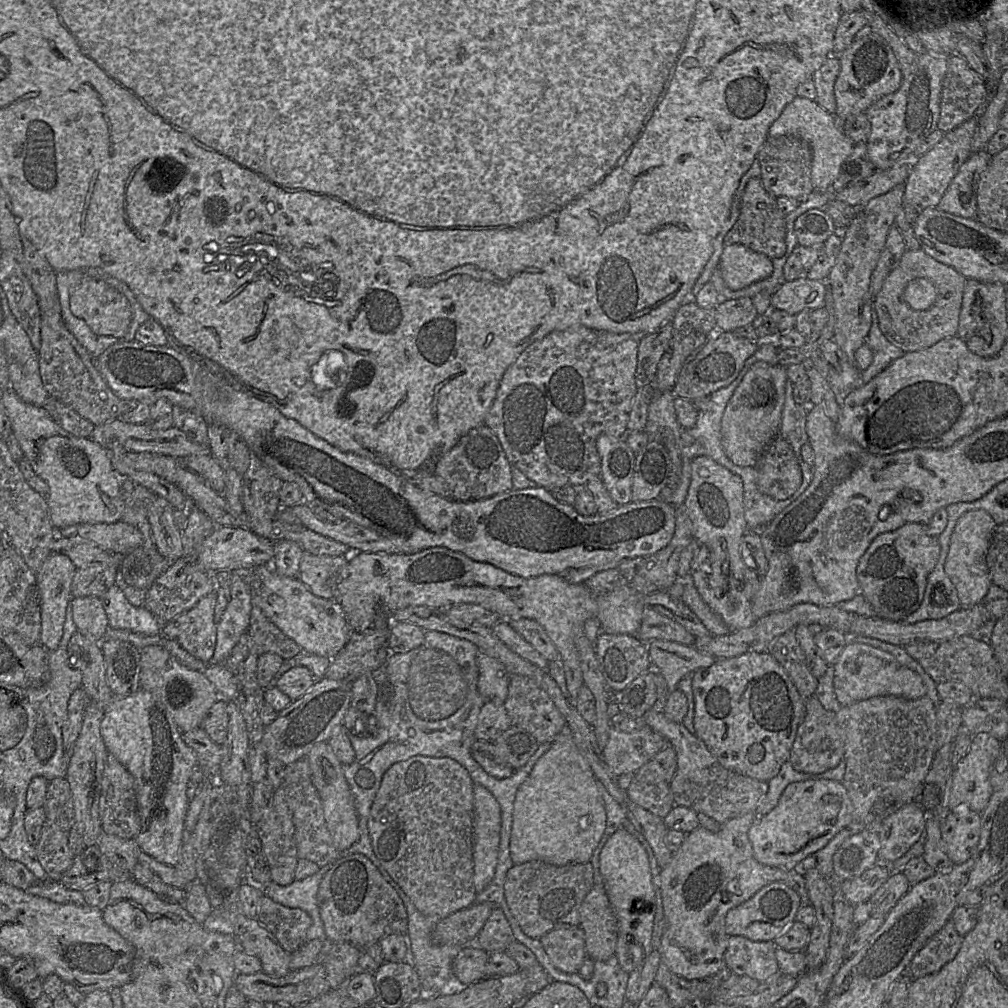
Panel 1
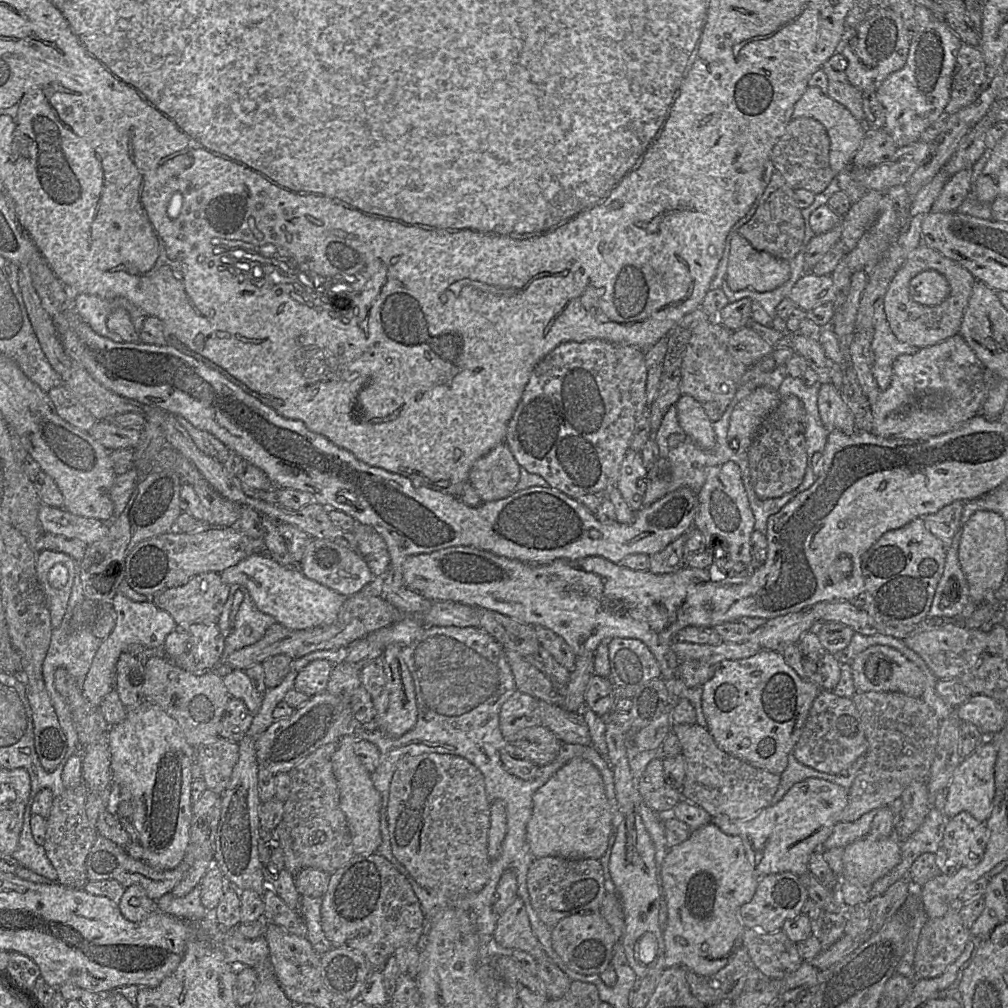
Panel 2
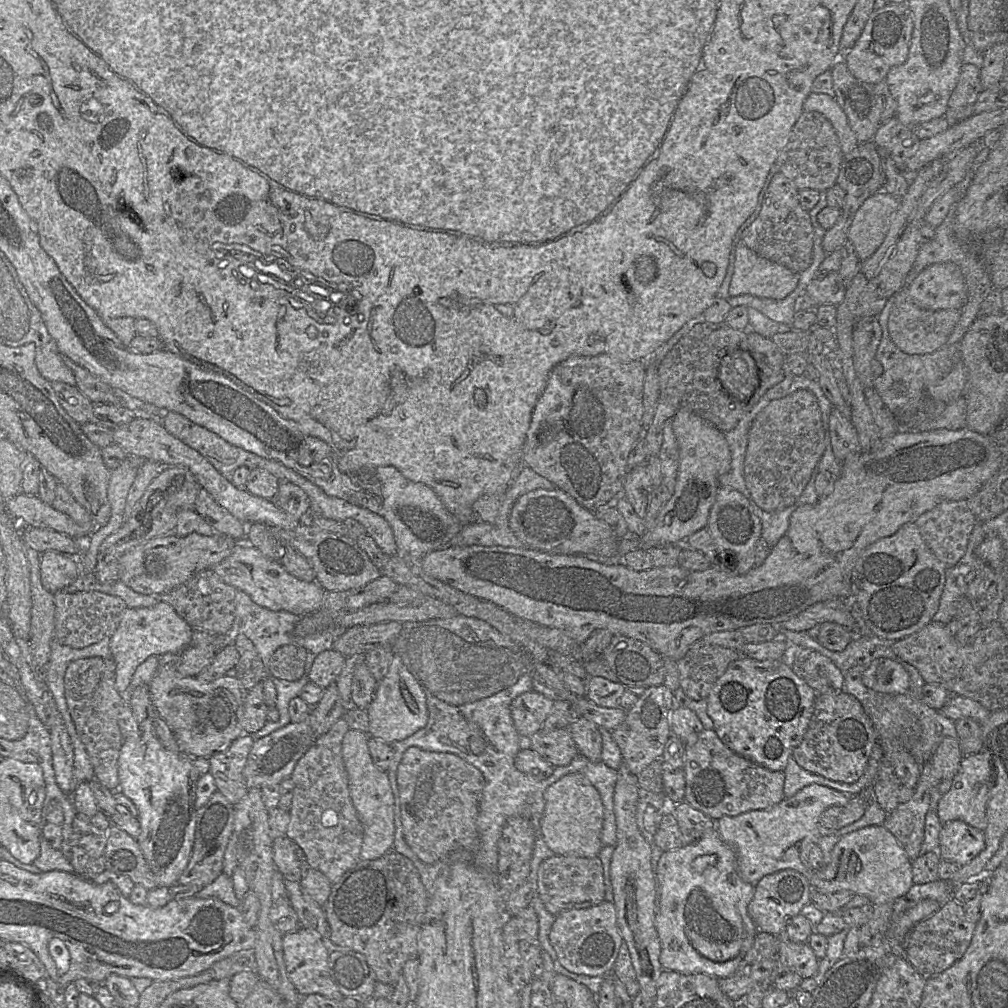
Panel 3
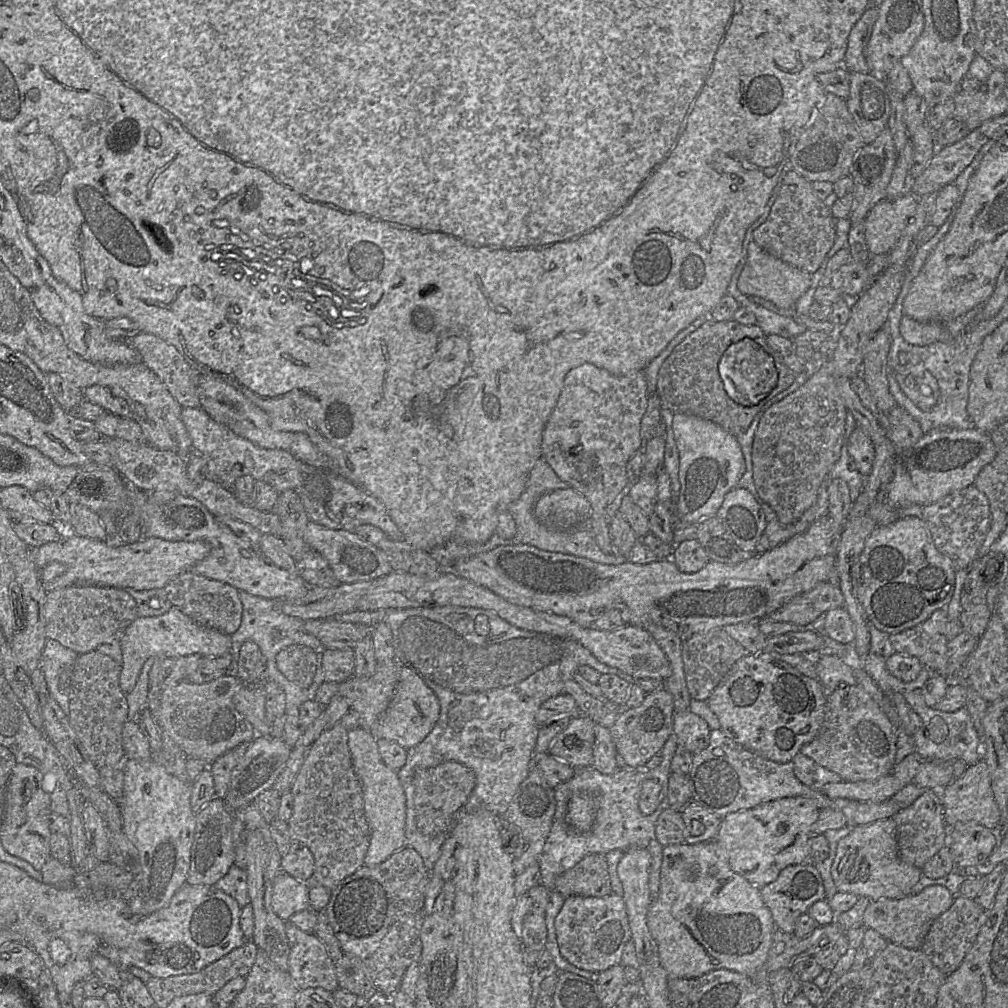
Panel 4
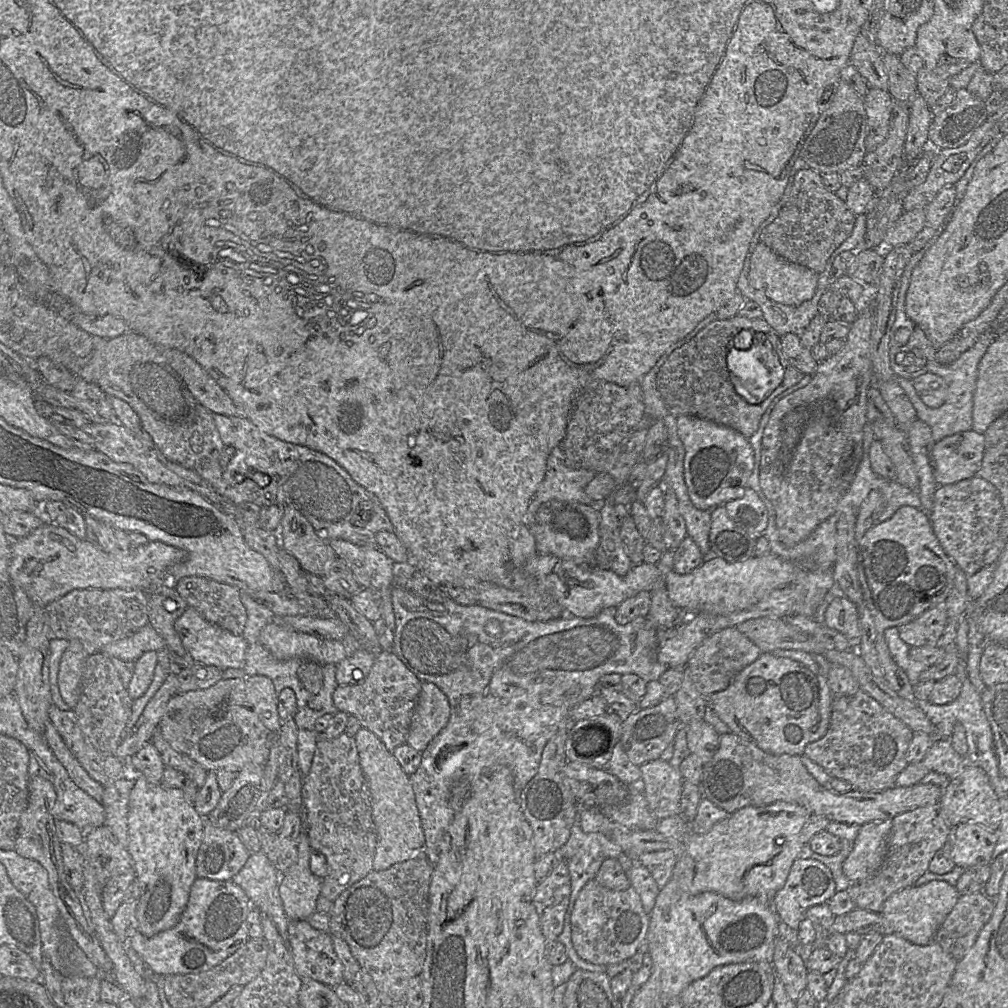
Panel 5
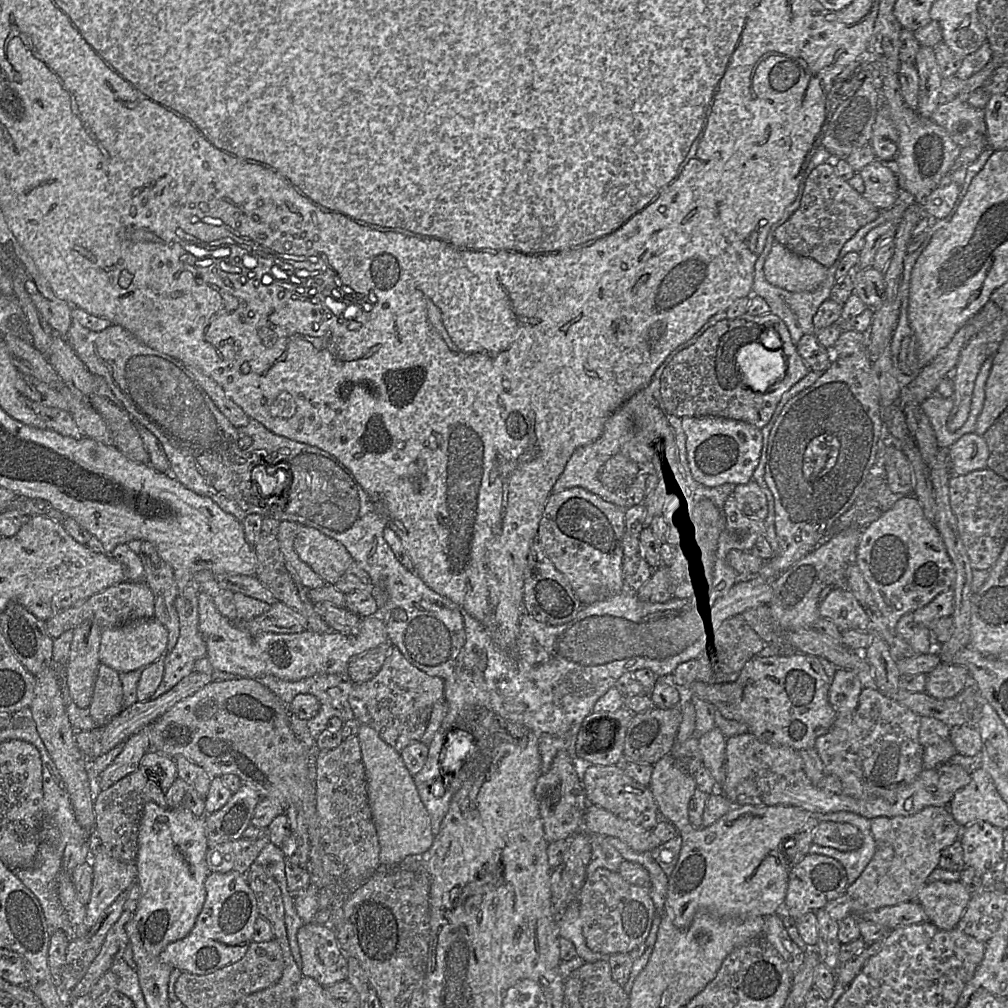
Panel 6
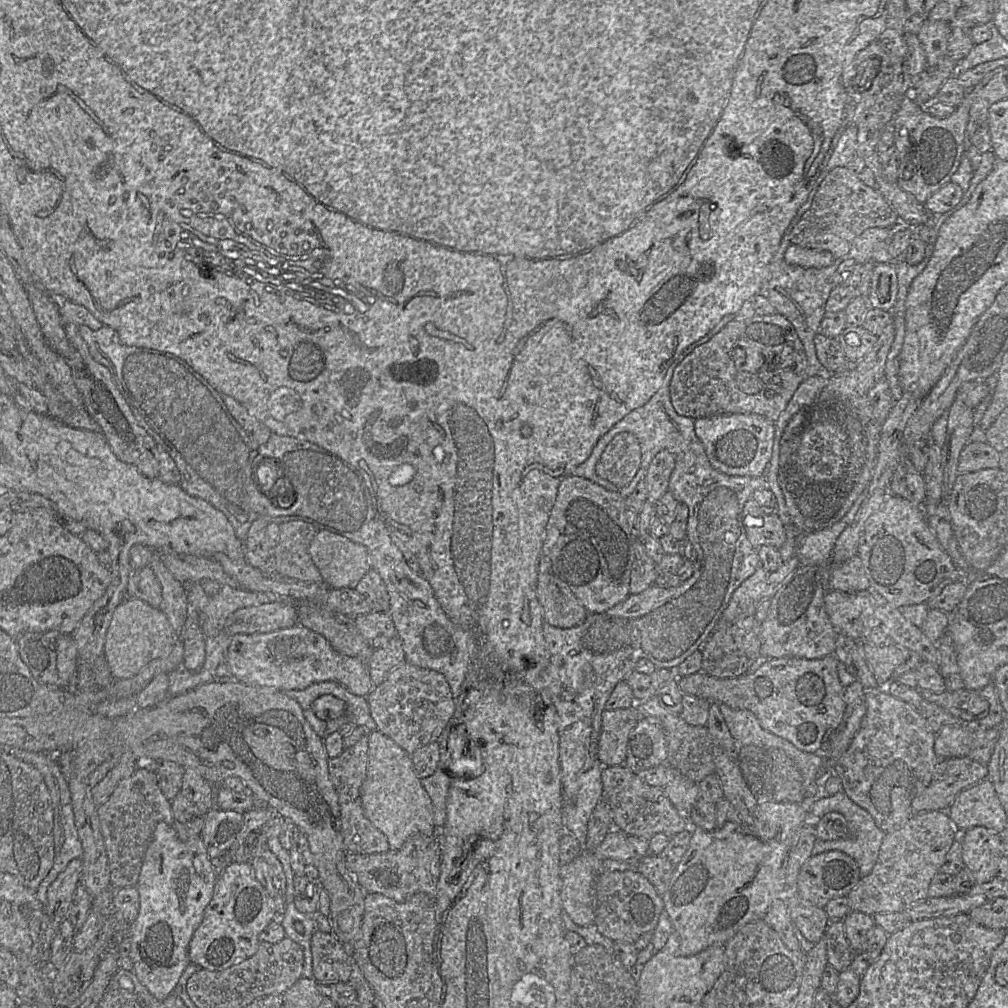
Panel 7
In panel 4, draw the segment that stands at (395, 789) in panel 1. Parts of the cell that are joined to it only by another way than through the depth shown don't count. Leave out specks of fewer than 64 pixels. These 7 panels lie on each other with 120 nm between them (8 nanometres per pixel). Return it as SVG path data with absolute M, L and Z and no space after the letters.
M456 761L416 769L412 780L417 829L425 836L447 834L454 828L454 815L467 803L476 785L475 772Z

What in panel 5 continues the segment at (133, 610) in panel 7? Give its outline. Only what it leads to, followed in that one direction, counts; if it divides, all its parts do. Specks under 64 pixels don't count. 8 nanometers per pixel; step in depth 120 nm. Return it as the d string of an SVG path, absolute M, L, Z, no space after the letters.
M146 624L128 637L105 645L101 652L109 658L135 662L143 653L161 650L165 645L160 634L150 624Z

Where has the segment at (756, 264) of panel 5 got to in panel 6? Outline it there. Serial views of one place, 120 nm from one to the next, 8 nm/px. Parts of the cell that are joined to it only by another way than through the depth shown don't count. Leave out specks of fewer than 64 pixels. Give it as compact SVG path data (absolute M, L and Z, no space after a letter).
M774 241L763 272L766 281L773 286L790 292L809 292L826 279L828 268L811 258L796 255Z

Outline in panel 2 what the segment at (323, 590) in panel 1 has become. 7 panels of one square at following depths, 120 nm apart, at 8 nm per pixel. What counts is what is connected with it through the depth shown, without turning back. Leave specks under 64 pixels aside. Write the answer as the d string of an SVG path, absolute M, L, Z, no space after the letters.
M310 537L297 568L305 577L337 592L343 597L358 593L374 577L363 558L354 551L327 539Z

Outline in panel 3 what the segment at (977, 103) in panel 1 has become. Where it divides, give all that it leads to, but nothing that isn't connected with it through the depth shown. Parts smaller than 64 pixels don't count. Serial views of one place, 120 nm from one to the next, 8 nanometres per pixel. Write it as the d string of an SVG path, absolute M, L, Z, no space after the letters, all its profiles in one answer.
M963 63L958 82L948 101L949 108L959 108L977 100L983 90L980 71L974 64Z

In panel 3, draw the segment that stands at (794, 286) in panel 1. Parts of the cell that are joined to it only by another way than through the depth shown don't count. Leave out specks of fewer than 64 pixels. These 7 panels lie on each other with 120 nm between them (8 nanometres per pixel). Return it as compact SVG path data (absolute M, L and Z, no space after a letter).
M831 272L825 277L813 278L806 287L806 294L816 305L839 305L846 294L847 285L838 272Z

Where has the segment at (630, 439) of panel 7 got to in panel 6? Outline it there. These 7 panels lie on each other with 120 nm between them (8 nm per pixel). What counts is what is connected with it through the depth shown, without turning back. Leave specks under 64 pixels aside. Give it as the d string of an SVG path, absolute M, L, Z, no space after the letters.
M622 453L608 458L597 470L600 483L610 491L622 491L640 472L639 465Z

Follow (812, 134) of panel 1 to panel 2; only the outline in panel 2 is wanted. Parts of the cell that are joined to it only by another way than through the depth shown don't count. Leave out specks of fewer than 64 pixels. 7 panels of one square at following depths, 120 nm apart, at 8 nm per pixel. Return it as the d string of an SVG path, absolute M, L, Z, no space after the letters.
M807 87L804 94L795 103L792 120L801 117L814 118L825 127L830 140L829 164L834 174L837 175L851 163L861 146L866 132L861 122L855 119L846 107L830 98L818 87Z

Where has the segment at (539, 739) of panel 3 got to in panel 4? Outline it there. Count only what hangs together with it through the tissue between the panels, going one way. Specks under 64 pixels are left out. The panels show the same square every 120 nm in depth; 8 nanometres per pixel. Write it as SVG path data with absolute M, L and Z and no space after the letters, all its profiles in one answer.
M588 716L571 719L568 726L552 739L548 753L574 768L593 764L595 722Z

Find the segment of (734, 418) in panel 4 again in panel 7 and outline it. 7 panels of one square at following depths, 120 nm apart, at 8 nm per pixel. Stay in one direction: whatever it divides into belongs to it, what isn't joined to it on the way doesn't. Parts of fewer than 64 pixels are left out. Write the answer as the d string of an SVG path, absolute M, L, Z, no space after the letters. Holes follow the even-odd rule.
M754 315L745 321L732 320L675 366L669 387L671 403L679 415L693 419L721 414L757 414L775 422L799 385L807 378L807 366L804 346L794 326L783 315ZM736 346L759 350L764 357L764 363L757 372L751 373L736 368L733 363L733 350Z

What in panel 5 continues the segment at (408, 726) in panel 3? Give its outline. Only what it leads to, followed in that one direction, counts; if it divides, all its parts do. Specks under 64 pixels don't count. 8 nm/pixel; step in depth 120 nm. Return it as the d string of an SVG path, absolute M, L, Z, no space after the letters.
M422 682L412 714L406 744L423 752L447 724L450 705L446 695L433 683Z

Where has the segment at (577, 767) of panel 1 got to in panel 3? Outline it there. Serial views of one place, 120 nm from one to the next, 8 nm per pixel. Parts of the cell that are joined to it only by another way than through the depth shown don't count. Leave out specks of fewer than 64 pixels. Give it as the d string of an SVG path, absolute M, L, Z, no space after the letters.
M580 772L564 775L545 790L544 801L540 831L547 846L557 855L598 856L603 847L604 807L599 791L588 778Z

